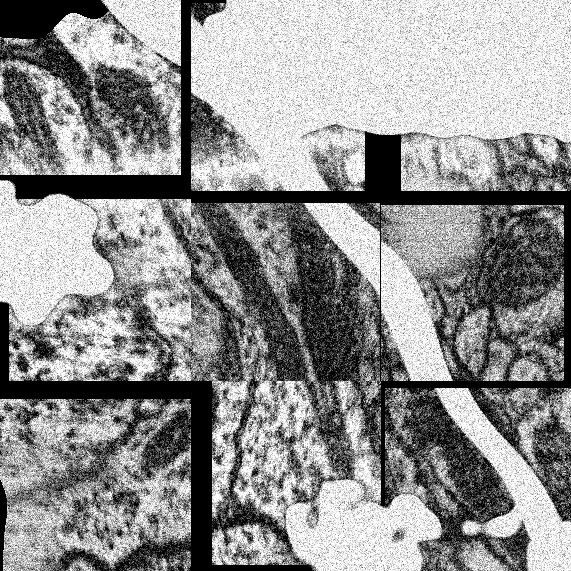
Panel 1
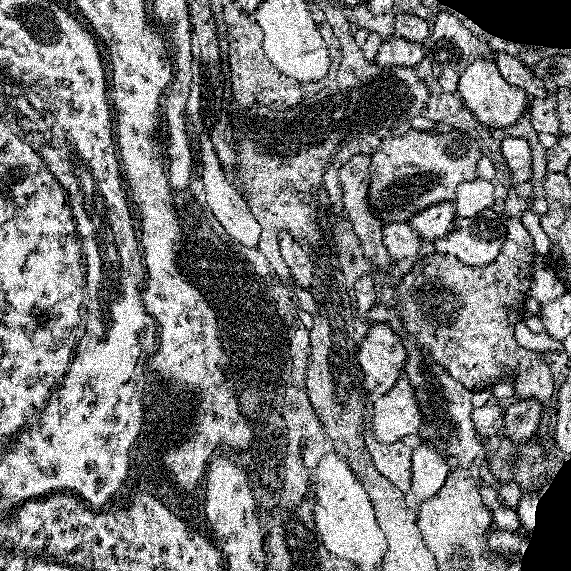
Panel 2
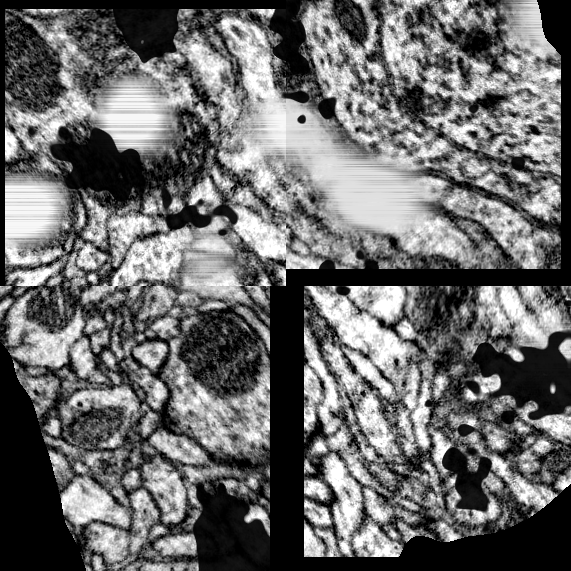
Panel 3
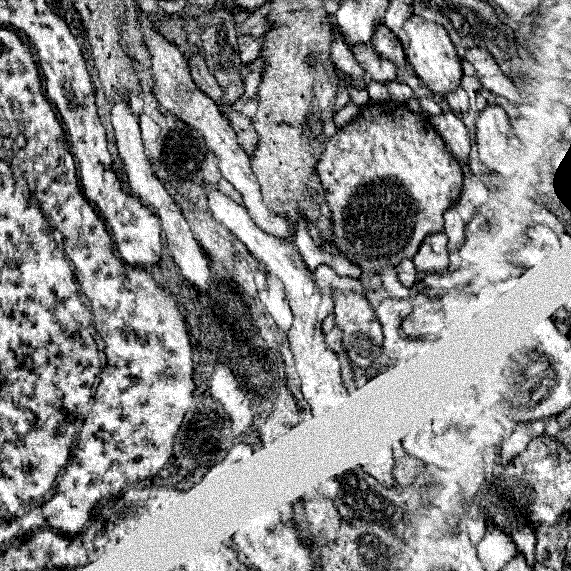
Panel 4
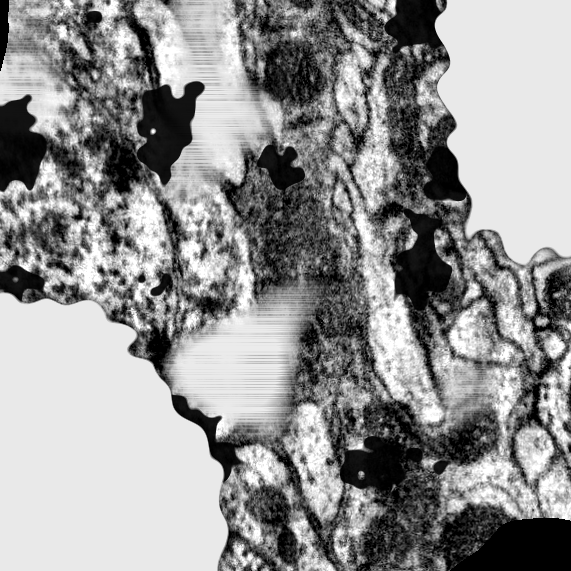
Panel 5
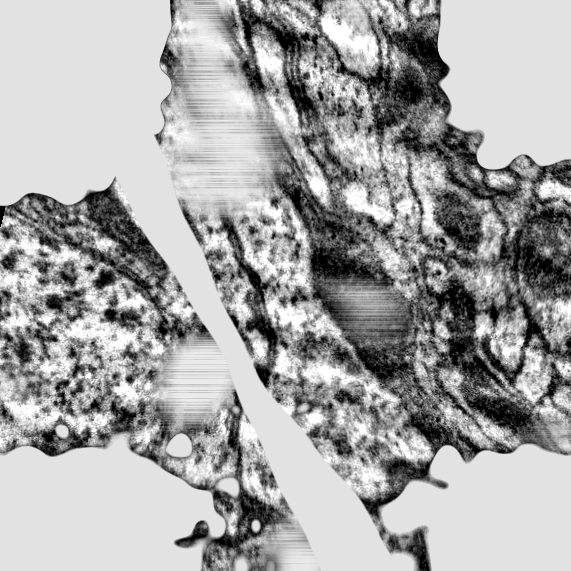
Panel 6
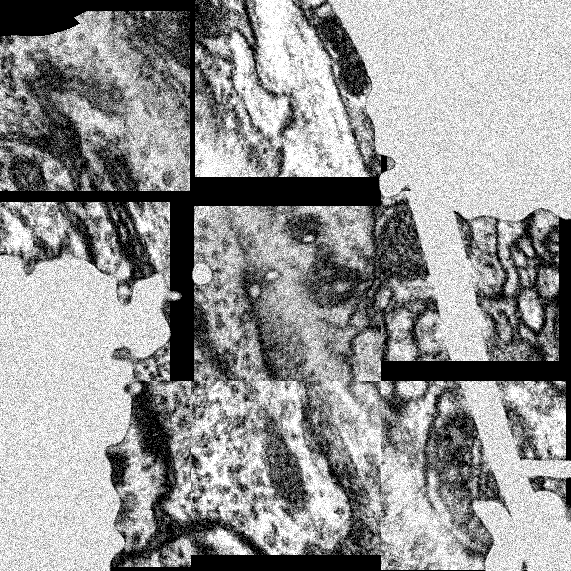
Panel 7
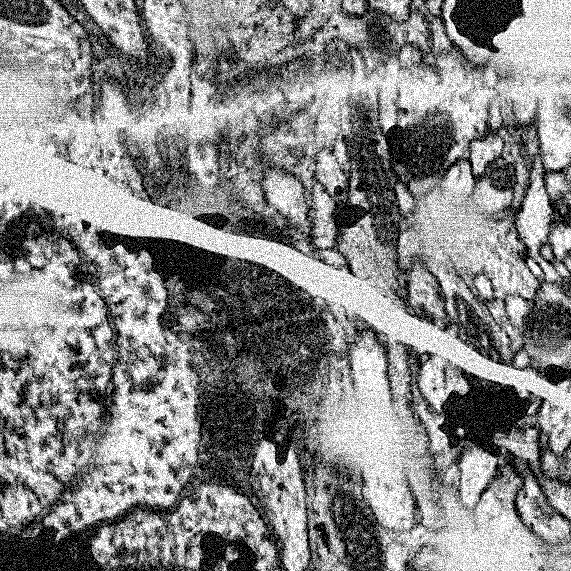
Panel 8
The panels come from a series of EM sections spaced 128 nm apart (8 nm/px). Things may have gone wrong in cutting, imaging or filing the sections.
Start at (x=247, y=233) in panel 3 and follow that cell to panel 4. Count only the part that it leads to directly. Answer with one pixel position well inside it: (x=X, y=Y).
(x=274, y=298)

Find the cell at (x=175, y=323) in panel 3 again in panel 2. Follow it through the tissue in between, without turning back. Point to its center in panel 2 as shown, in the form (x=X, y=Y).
(x=402, y=242)

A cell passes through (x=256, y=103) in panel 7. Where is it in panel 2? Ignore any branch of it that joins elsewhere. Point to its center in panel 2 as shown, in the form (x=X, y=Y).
(x=298, y=50)

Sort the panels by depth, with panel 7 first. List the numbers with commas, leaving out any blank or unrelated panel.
7, 1, 6, 2, 8, 5, 4, 3

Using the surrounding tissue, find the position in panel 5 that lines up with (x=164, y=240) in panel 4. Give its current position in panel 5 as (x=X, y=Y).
(x=249, y=173)

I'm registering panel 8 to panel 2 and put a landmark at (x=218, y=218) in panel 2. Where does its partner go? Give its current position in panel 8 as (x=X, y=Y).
(x=255, y=184)

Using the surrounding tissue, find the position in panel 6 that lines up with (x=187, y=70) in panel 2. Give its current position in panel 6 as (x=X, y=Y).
(x=256, y=77)

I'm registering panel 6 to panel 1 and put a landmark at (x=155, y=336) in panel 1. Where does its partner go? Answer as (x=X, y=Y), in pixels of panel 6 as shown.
(x=165, y=333)

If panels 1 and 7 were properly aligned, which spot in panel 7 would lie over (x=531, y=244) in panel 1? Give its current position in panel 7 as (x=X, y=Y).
(x=405, y=233)

